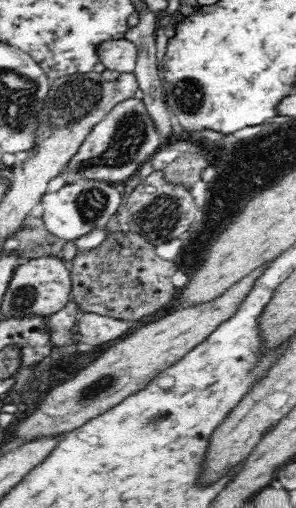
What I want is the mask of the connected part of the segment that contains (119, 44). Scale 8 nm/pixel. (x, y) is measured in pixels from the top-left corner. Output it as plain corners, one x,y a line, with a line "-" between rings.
128,39
111,40
98,45
99,62
121,73
134,71
138,58
137,46

